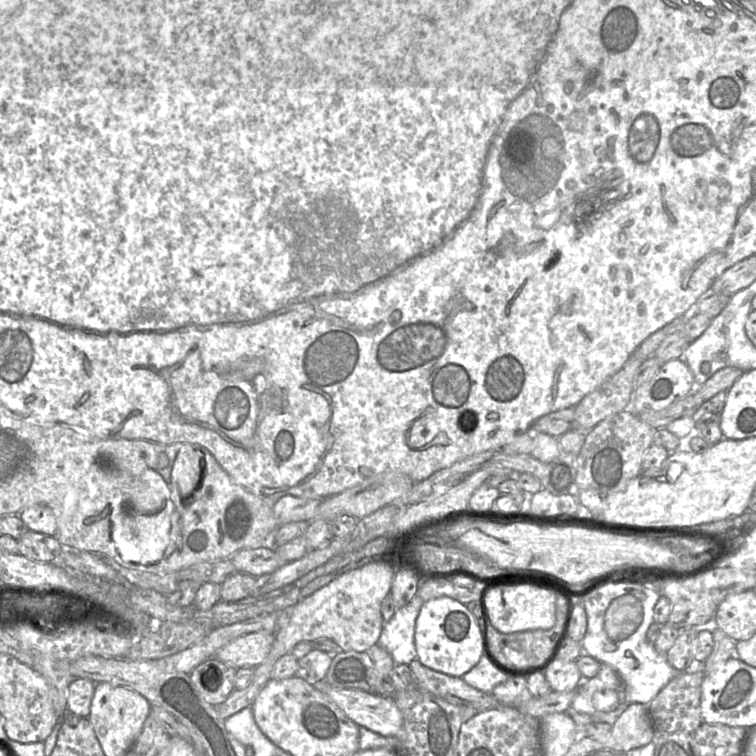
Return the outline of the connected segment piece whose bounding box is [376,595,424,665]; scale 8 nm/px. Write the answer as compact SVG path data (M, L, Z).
M416 595L406 606L397 609L383 626L376 645L389 653L395 665L408 665L417 657L414 644L415 622L423 603Z

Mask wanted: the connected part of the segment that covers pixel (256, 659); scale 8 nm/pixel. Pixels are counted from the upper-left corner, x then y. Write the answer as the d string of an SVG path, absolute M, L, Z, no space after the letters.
M255 632L242 635L221 648L215 655L235 668L260 665L267 657L275 634Z

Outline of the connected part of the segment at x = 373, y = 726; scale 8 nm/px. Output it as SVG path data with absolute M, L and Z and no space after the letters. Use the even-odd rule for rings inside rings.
M329 685L324 694L359 727L387 738L395 737L402 728L402 714L391 697Z

